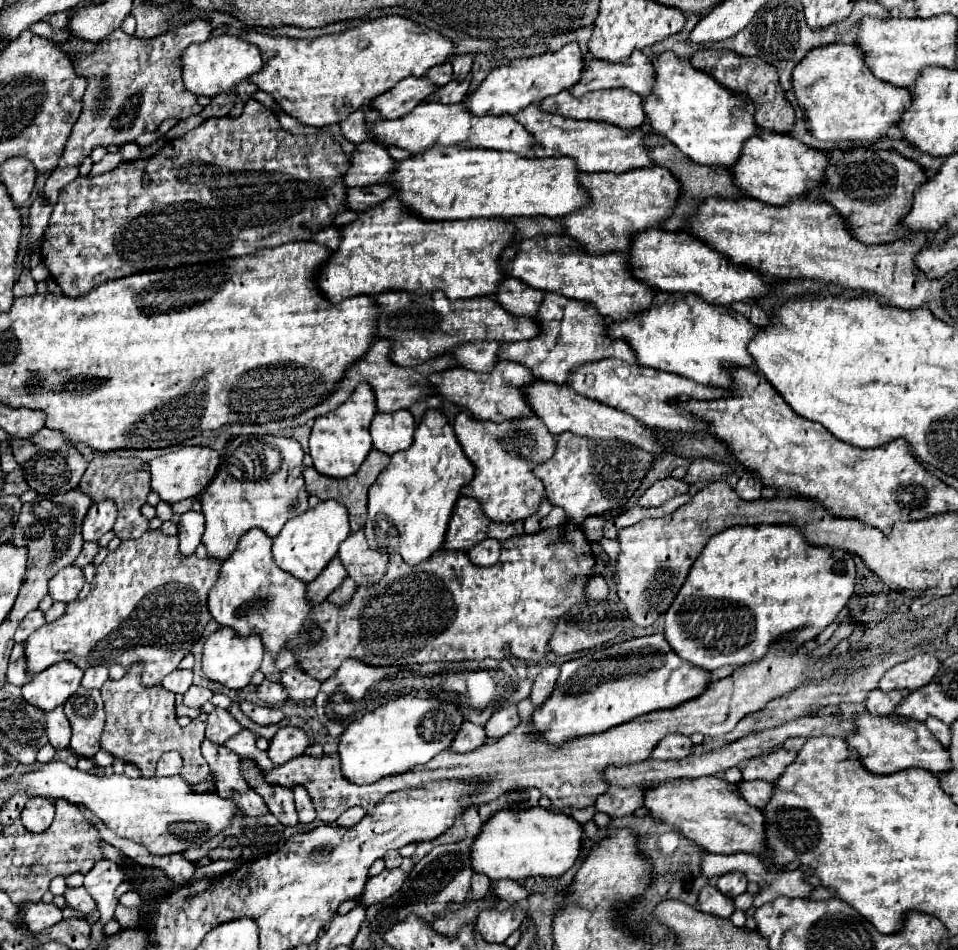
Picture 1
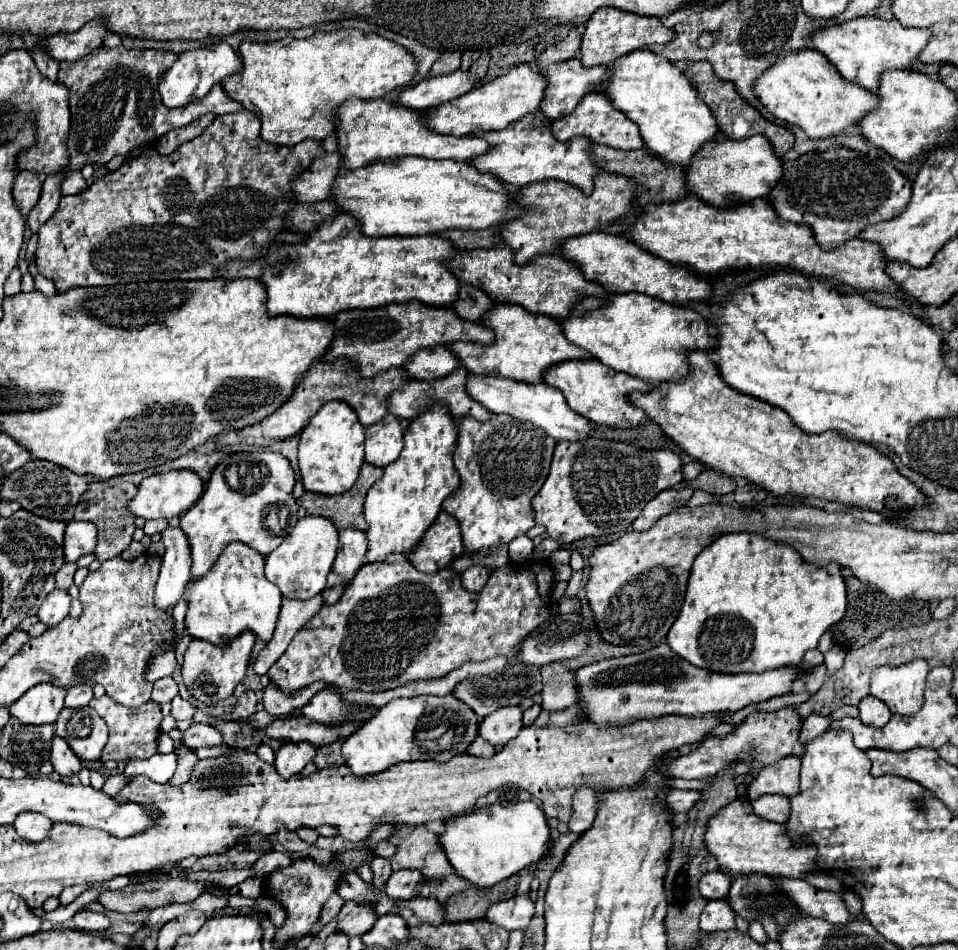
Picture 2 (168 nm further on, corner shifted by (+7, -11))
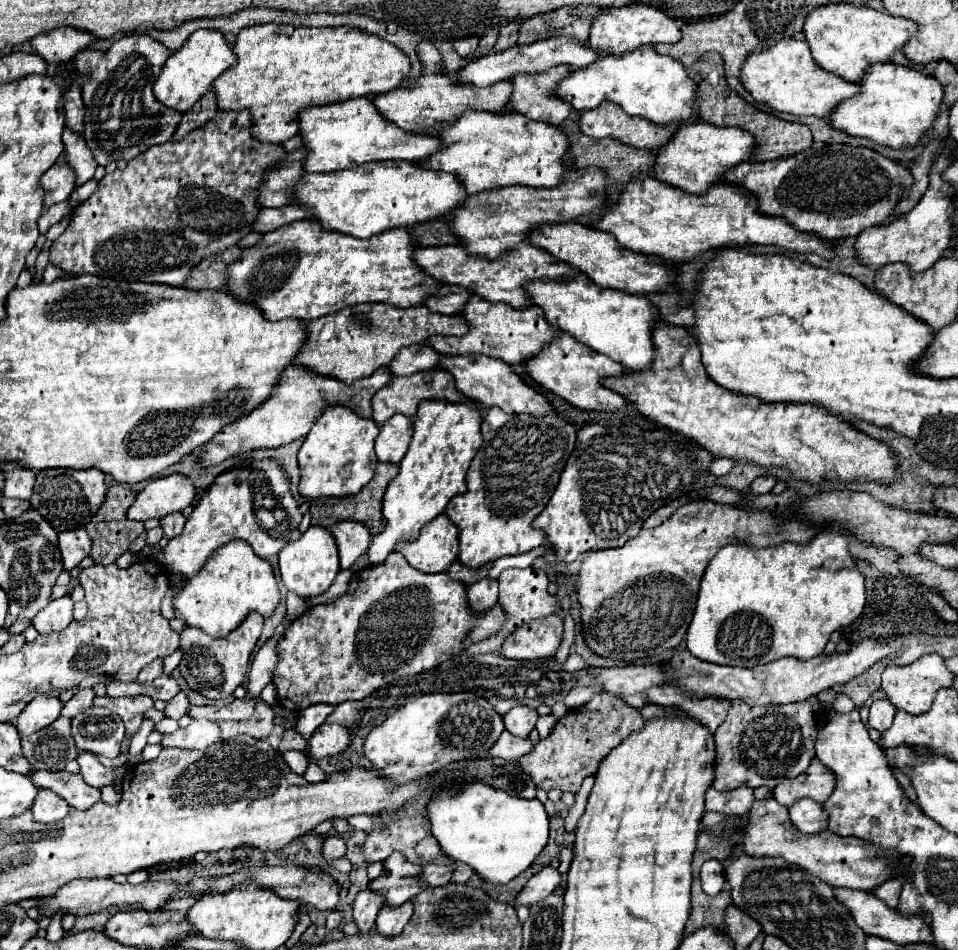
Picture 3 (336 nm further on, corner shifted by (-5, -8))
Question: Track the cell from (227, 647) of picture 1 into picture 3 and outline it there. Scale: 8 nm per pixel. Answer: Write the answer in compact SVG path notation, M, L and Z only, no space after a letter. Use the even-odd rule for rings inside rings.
M249 613L249 617L231 633L231 637L223 637L223 639L213 639L201 629L187 627L181 633L181 647L185 649L185 657L181 659L179 665L187 685L193 691L213 701L223 701L229 695L233 695L233 691L245 679L245 673L249 669L249 657L261 631L263 631L263 617L259 613Z

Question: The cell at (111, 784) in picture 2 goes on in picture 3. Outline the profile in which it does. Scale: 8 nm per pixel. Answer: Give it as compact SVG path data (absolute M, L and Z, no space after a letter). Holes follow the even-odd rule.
M31 771L27 777L37 787L51 789L51 791L59 793L75 809L89 809L91 805L95 805L101 799L99 789L87 785L81 775L75 775L69 771L55 771L55 773Z

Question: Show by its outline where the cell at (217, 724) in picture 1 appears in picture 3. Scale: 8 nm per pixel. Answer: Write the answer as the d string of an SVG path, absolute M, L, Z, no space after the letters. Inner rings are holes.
M195 719L189 727L177 729L171 735L165 735L163 747L179 747L179 749L207 749L215 741L221 739L221 729L217 723L207 719Z

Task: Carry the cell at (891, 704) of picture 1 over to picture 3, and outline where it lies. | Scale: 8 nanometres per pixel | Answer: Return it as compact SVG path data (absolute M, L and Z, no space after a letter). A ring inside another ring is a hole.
M877 699L869 707L869 725L877 731L887 731L893 723L897 707L889 699Z

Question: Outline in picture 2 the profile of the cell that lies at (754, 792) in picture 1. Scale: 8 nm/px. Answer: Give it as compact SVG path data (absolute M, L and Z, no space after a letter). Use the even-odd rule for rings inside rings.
M763 796L755 802L751 802L753 810L757 816L763 816L765 820L771 820L771 822L779 822L779 824L785 824L789 820L789 814L791 814L791 802L787 796Z

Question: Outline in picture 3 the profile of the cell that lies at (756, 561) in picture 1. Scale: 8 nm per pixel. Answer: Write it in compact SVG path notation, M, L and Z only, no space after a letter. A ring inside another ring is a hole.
M821 531L811 543L779 543L771 547L753 547L747 543L731 543L709 561L701 579L699 599L685 643L687 649L707 663L755 667L777 661L781 657L811 659L823 653L829 635L839 627L853 623L865 607L863 575L847 551L847 539L839 533Z

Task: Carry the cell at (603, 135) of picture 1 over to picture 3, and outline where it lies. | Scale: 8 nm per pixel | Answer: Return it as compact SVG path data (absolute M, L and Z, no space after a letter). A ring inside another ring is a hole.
M469 111L463 113L453 127L447 125L439 131L439 139L443 139L445 149L427 157L421 165L427 169L455 173L471 195L509 185L555 187L563 183L567 173L565 155L569 153L569 141L565 133L561 133L559 127L531 121L521 113L497 115L487 111Z

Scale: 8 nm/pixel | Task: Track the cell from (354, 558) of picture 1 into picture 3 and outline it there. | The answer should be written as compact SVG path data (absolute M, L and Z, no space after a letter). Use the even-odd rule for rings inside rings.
M335 523L329 527L331 533L335 533L335 541L339 547L339 559L341 569L349 569L361 555L367 553L371 533L363 523Z

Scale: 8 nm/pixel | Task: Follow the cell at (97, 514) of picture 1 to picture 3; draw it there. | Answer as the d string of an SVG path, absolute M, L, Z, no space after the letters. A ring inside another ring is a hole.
M85 527L59 533L59 549L63 555L65 569L77 567L91 553L91 545L93 545L93 541L91 541L91 537L87 537Z

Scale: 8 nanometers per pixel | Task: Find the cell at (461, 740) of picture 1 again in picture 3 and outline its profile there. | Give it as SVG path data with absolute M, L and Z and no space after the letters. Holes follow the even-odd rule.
M503 731L499 741L495 741L495 745L491 747L489 757L499 757L505 761L517 761L519 757L523 757L531 749L533 749L533 743L529 739L521 739L521 737L515 737L515 735Z

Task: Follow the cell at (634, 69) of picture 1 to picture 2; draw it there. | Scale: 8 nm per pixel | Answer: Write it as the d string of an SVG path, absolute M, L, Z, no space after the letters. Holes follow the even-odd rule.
M577 58L553 64L543 68L541 74L547 78L545 96L539 104L539 110L547 116L549 122L555 122L575 110L577 102L599 86L605 76L603 66L583 66Z

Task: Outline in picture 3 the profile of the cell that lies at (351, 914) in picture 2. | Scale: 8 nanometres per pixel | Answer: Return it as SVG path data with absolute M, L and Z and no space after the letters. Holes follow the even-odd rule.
M391 853L383 861L383 873L379 879L369 881L369 889L383 897L385 907L399 907L405 901L413 899L425 885L417 881L421 867L411 865L401 853Z

